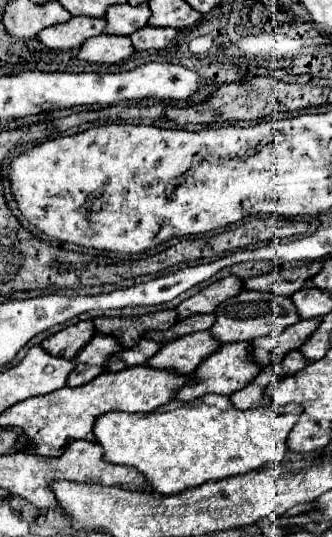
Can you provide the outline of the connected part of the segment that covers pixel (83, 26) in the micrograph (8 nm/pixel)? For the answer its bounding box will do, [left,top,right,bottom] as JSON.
[38,16,106,50]

